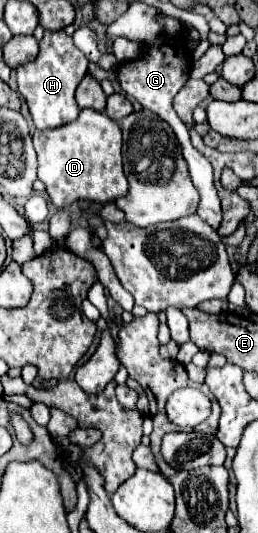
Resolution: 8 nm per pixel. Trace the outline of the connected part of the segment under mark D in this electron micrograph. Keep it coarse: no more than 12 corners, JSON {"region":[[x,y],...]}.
{"region":[[81,111],[35,131],[57,209],[127,193],[121,129]]}

